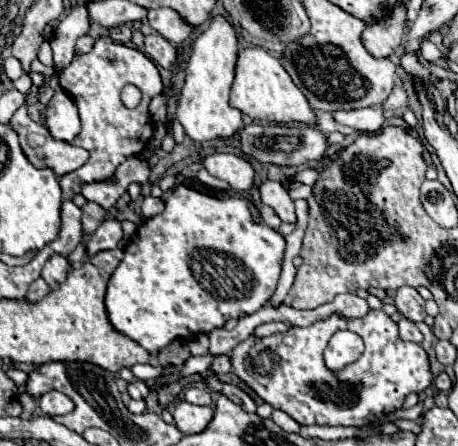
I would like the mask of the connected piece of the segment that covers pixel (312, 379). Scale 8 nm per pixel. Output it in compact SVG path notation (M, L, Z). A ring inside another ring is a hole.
M369 310L365 318L355 318L355 320L343 320L339 316L331 316L327 320L315 322L307 328L293 326L283 334L279 332L279 334L273 334L273 336L267 336L267 338L251 336L231 350L231 366L233 366L233 374L239 376L257 396L261 396L273 408L287 412L293 420L297 420L303 426L309 426L309 424L361 426L367 420L373 420L377 416L399 410L407 394L411 394L411 392L421 394L433 382L427 352L421 348L421 344L403 342L399 338L397 324L381 310ZM337 330L357 332L365 342L365 352L363 352L361 360L353 362L345 370L331 372L323 364L323 350L325 350L325 346L331 338L331 334L335 334Z

